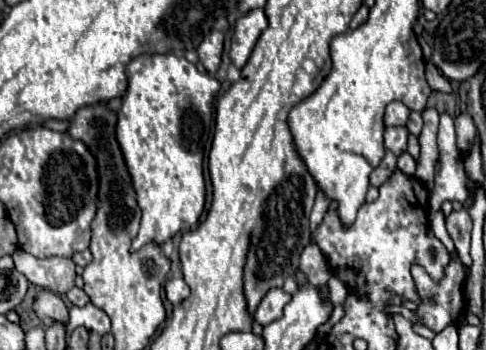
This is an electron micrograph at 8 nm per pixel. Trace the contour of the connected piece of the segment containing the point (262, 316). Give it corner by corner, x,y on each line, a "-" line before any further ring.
270,289
268,295
260,301
256,313
254,313
254,321
260,323
262,327
268,325
270,321
276,321
278,317
282,317
282,309
284,305
290,301
290,295
282,289

